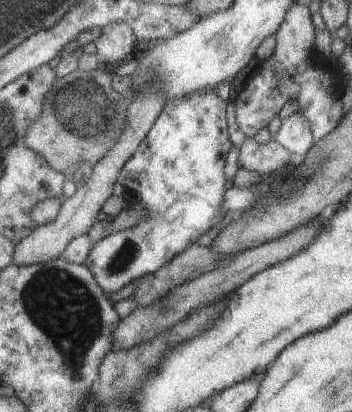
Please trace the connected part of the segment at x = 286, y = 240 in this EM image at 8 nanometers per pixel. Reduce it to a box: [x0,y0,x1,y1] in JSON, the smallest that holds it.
[111,219,321,350]

